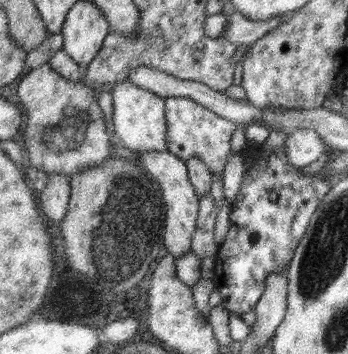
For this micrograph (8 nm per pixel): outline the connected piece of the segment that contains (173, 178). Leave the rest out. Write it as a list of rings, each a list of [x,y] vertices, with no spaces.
[[[140,152],[138,164],[159,184],[163,193],[165,223],[162,234],[164,248],[178,258],[191,250],[191,240],[196,230],[199,215],[199,198],[188,178],[186,163],[175,154],[162,152]]]

